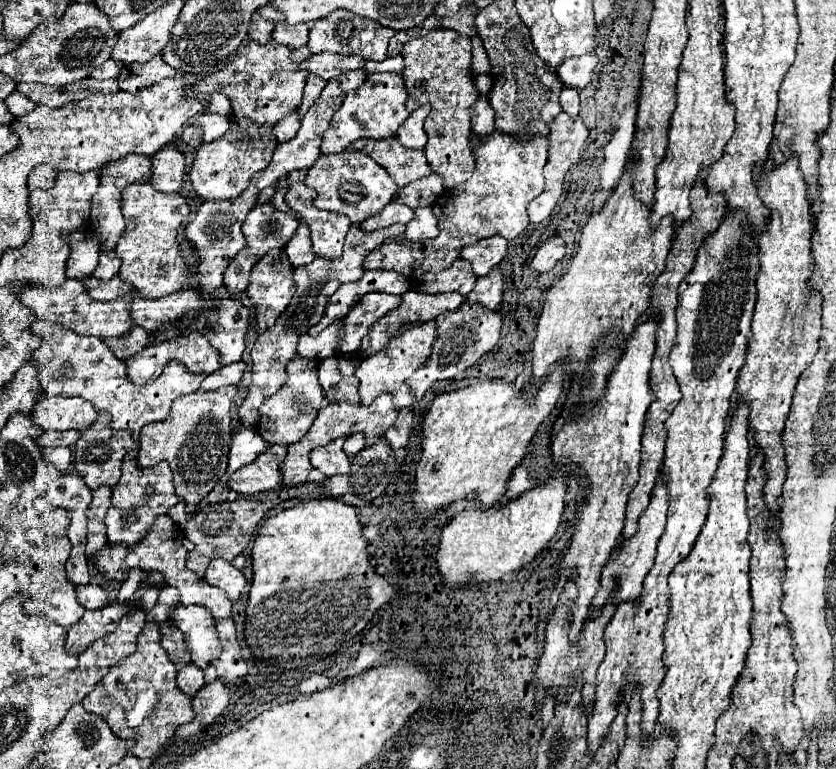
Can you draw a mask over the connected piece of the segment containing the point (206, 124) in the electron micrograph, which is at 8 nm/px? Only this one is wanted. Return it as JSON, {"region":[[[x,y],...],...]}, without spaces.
{"region":[[[205,113],[205,115],[197,117],[195,125],[203,127],[205,133],[209,133],[209,141],[213,141],[213,139],[219,139],[229,129],[229,119],[221,117],[221,115],[209,115],[209,113]]]}

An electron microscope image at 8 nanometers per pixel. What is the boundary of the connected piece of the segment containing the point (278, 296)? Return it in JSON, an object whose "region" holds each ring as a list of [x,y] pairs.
{"region":[[[275,247],[273,251],[267,251],[265,257],[261,257],[253,271],[251,271],[251,279],[249,279],[249,287],[247,287],[247,295],[255,307],[255,319],[257,319],[257,327],[259,331],[265,331],[267,327],[271,327],[275,323],[275,319],[285,311],[285,307],[289,305],[293,293],[295,293],[295,283],[293,283],[293,271],[295,267],[291,265],[287,253],[281,247]]]}

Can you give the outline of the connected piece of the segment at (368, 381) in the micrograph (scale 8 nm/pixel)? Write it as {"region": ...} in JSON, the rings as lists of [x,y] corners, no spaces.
{"region":[[[425,321],[417,327],[411,327],[407,331],[403,331],[397,339],[391,341],[391,345],[367,359],[361,361],[359,369],[355,371],[355,377],[361,381],[359,383],[359,393],[361,393],[361,403],[363,405],[371,405],[381,391],[389,391],[395,395],[395,407],[411,407],[413,405],[413,397],[409,395],[409,389],[405,387],[405,379],[409,379],[417,367],[421,367],[427,357],[431,355],[431,343],[435,339],[435,323],[433,321]]]}

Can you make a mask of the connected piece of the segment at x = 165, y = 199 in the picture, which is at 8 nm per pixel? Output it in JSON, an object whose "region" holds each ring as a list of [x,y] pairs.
{"region":[[[135,183],[123,191],[121,211],[127,229],[115,247],[123,261],[119,277],[131,283],[145,299],[159,299],[189,287],[191,265],[185,261],[177,241],[179,225],[191,213],[187,201],[179,193],[161,193],[151,183]]]}

